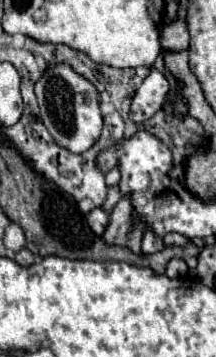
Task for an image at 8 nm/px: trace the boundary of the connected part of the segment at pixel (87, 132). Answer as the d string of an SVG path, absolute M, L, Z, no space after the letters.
M55 65L49 67L45 75L37 81L35 95L39 101L41 121L59 147L81 155L95 145L101 135L103 117L99 111L99 93L87 79L77 75L69 65Z

